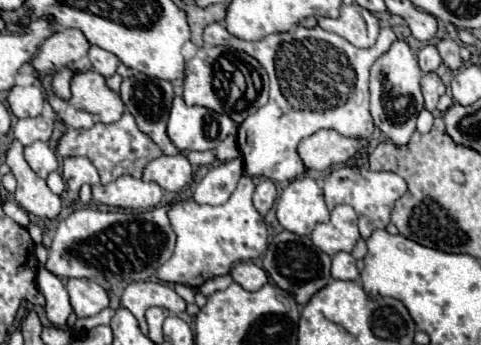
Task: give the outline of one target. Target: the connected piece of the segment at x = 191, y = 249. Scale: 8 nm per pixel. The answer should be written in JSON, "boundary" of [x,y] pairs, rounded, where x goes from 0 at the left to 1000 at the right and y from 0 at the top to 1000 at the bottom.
{"boundary":[[[505,504],[480,574],[459,597],[418,597],[401,580],[360,586],[347,626],[360,672],[368,678],[368,707],[360,742],[331,777],[331,812],[405,835],[426,812],[476,794],[493,759],[514,759],[543,742],[557,719],[557,667],[547,626],[526,603],[526,557],[526,516]]]}

